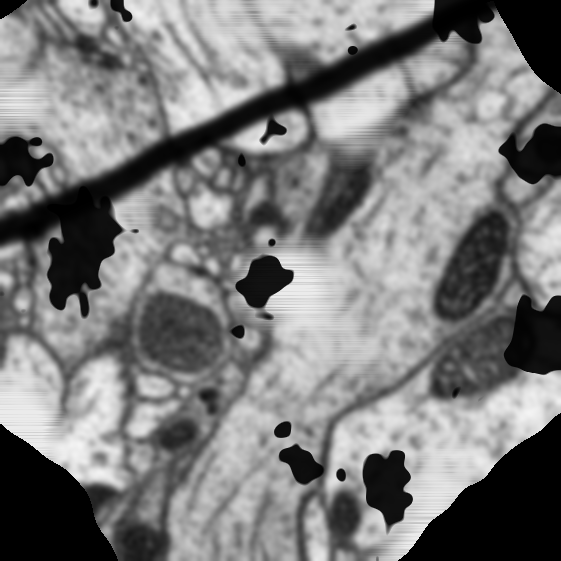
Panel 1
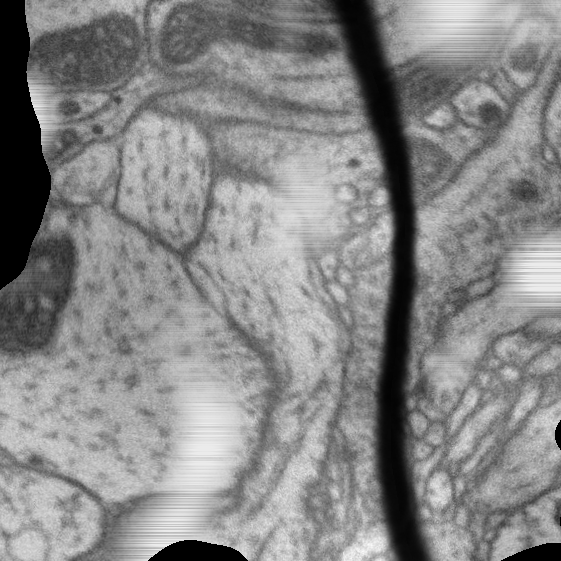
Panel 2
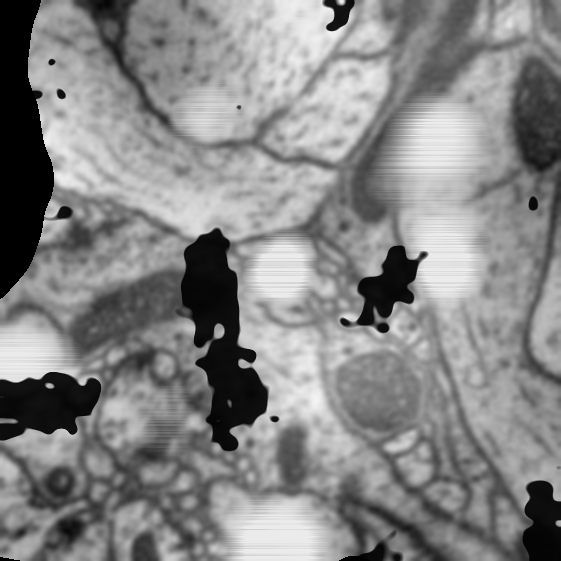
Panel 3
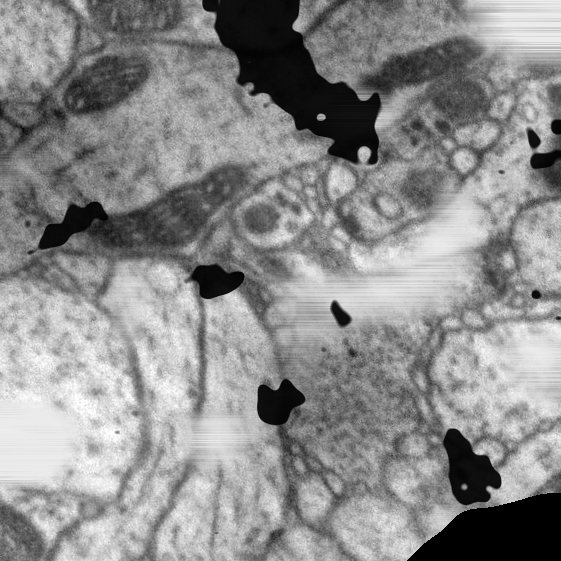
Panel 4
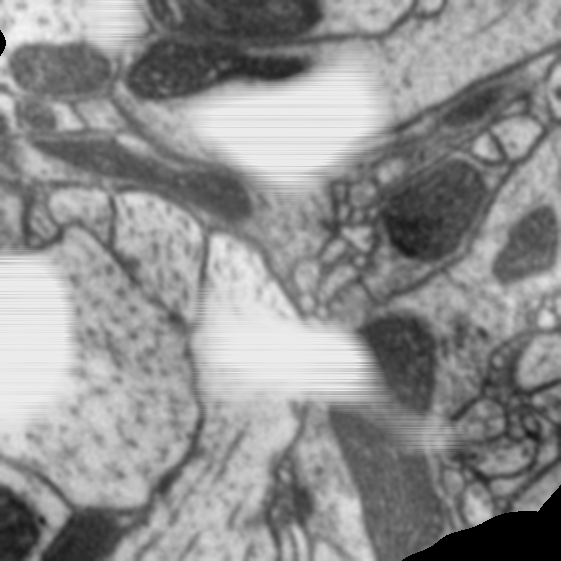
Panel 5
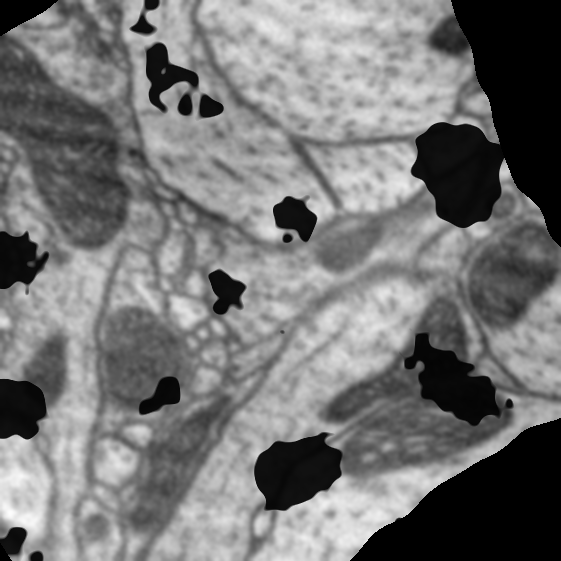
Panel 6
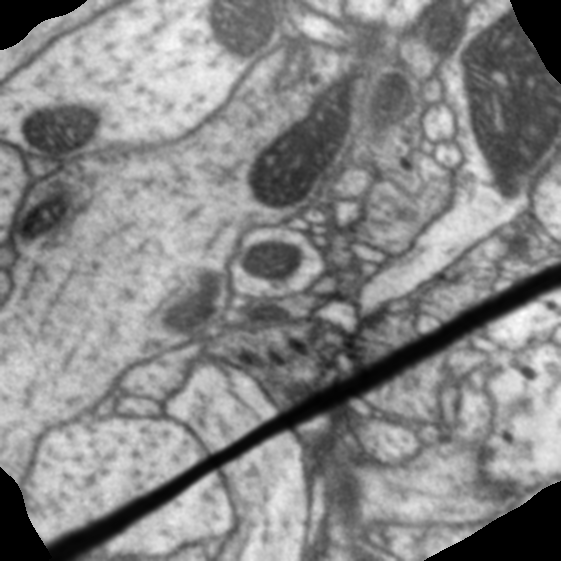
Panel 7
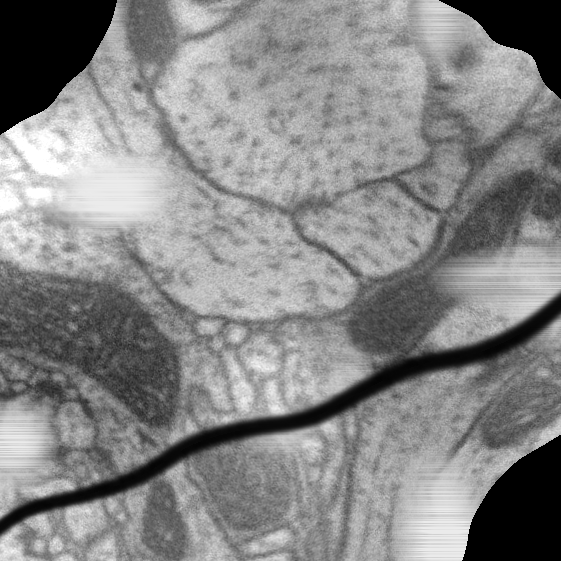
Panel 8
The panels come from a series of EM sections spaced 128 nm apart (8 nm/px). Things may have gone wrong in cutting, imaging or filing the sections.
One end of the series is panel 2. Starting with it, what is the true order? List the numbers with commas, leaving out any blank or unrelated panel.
2, 6, 5, 8, 3, 1, 4, 7

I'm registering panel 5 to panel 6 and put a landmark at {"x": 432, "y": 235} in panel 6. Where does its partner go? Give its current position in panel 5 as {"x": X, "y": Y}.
{"x": 128, "y": 138}

